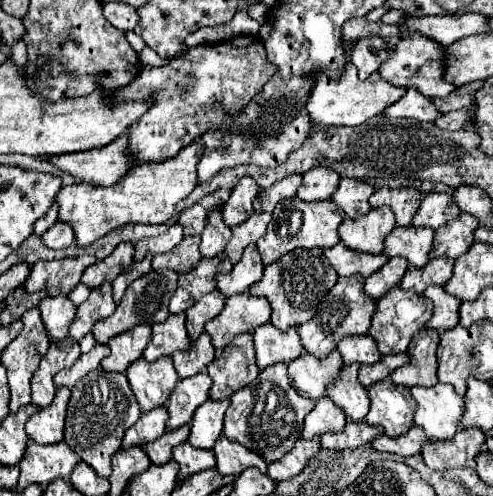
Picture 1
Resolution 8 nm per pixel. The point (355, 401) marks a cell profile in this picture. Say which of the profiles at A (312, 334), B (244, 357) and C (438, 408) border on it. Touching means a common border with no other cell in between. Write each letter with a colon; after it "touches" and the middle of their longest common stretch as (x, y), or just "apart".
A: apart
B: apart
C: apart

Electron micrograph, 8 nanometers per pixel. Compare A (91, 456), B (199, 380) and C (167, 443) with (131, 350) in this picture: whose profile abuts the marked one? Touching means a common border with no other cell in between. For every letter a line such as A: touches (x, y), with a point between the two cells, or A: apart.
A: touches (110, 370)
B: apart
C: apart

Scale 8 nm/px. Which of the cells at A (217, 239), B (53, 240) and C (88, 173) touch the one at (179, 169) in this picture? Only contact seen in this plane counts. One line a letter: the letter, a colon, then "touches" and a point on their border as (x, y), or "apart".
A: apart
B: touches (71, 228)
C: touches (106, 186)

